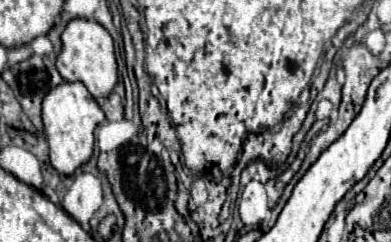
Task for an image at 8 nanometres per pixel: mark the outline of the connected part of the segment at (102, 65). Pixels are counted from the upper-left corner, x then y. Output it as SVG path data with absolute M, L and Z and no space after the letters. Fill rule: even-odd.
M73 18L61 34L61 52L57 54L57 70L67 82L75 80L83 82L93 98L107 96L117 84L117 62L113 50L115 50L113 38L99 22Z

